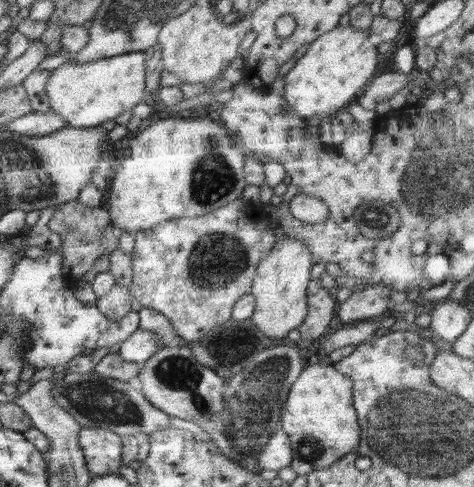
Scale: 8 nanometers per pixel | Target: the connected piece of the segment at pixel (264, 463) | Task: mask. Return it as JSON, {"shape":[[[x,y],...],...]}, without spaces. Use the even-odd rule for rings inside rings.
{"shape":[[[281,428],[274,431],[270,441],[262,448],[258,454],[258,470],[276,470],[290,466],[293,450],[288,436]]]}

